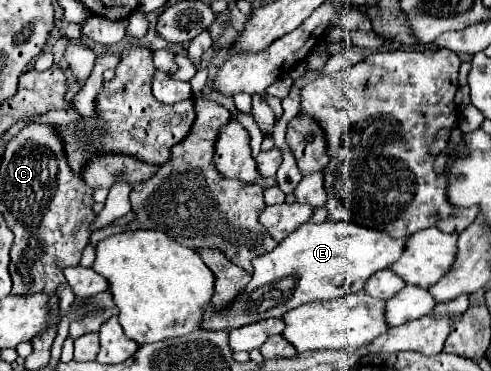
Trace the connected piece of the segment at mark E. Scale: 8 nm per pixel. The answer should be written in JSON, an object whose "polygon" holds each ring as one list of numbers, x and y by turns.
{"polygon":[[307,222,289,234,273,252,255,258,253,278,245,290,221,312,207,306,201,328,233,330,251,322,279,318,291,308,313,300,335,300,343,294,359,292,377,270,389,268,401,258,407,238,395,240,383,230,369,230,355,222]]}

